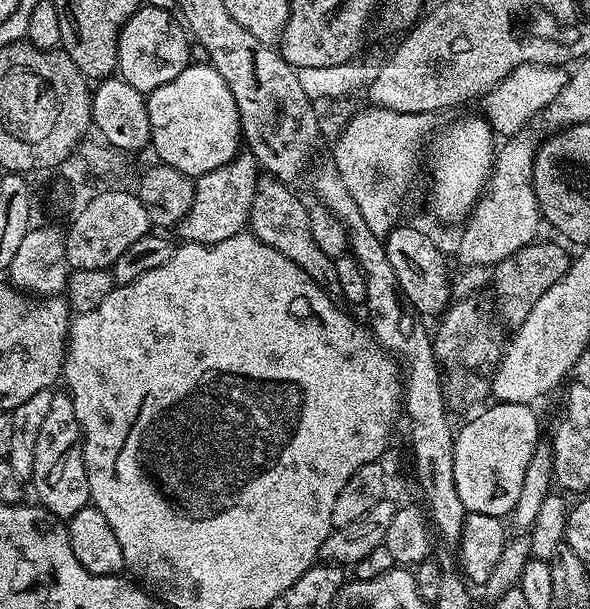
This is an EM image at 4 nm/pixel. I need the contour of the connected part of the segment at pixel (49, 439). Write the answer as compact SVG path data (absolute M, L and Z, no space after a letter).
M53 392L50 399L50 411L42 423L42 431L38 431L38 447L34 451L34 471L30 485L36 488L40 496L37 497L39 504L61 519L73 517L82 511L82 507L90 504L90 487L84 466L84 439L74 415L74 403L67 392Z

